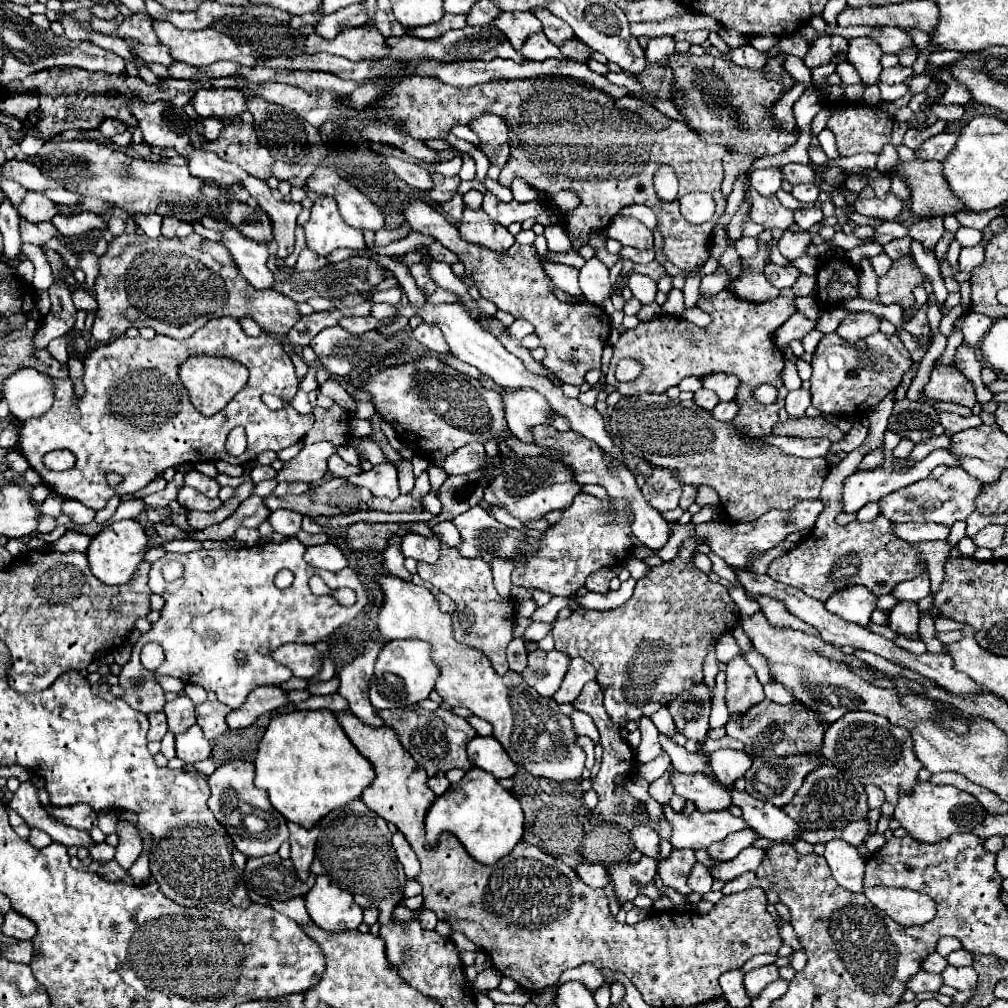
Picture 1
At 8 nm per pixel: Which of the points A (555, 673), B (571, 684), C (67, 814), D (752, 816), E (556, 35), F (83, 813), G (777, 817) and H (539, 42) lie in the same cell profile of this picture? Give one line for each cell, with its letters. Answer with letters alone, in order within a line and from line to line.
A
B
C F
D G
E
H

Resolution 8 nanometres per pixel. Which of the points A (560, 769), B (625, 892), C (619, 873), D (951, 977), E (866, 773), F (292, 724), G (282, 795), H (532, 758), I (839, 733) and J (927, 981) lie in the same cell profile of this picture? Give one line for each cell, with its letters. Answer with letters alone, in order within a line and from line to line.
A H
B C
D
E I
F G
J

